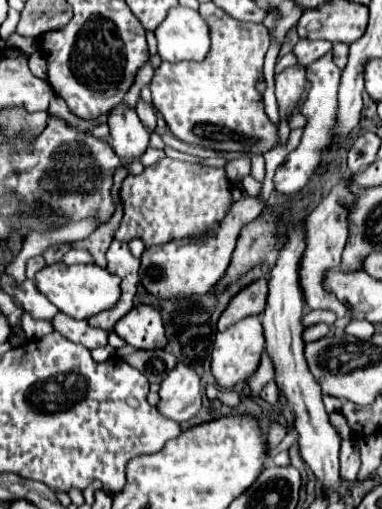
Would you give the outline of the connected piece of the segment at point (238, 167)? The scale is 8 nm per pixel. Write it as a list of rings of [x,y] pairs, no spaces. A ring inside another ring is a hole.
[[[248,158],[230,160],[230,162],[226,164],[226,170],[228,170],[228,174],[232,176],[232,180],[242,180],[244,176],[250,174],[250,160],[248,160]]]

